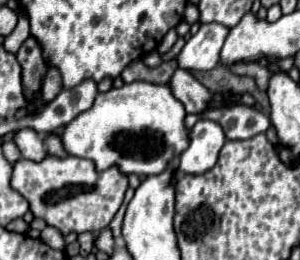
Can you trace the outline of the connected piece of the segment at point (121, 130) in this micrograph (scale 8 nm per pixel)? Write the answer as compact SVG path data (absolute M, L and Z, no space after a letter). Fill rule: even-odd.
M131 82L125 84L123 88L111 88L105 94L97 94L95 104L91 110L79 114L73 122L69 122L61 134L63 146L67 154L79 156L79 158L89 158L97 164L97 170L107 170L113 164L117 164L123 174L137 174L137 176L151 176L159 174L167 168L167 162L175 160L185 148L187 148L187 130L183 126L185 118L185 108L183 104L173 98L171 88L149 84L149 82Z

